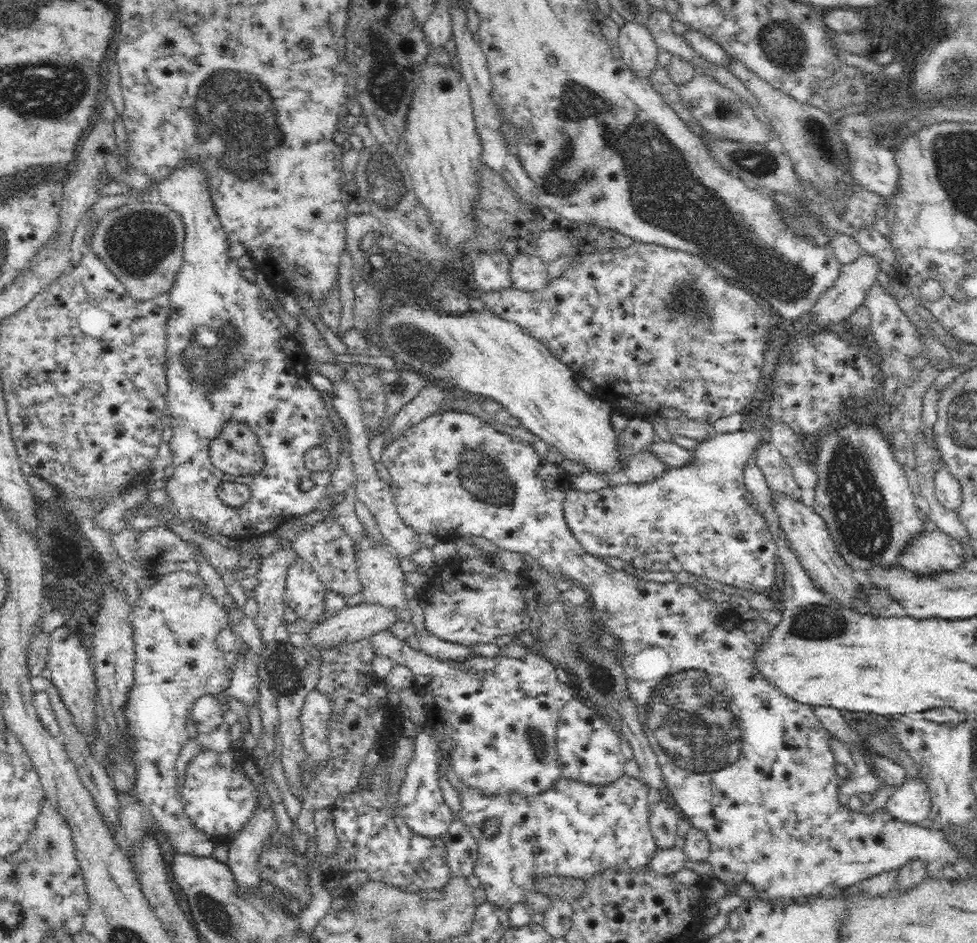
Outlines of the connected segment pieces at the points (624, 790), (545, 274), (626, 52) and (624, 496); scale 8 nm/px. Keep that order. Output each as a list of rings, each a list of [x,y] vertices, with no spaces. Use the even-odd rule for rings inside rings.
[[[628,775],[617,778],[614,782],[607,785],[595,785],[586,784],[574,779],[566,777],[560,777],[556,782],[552,783],[552,786],[542,790],[542,792],[536,792],[536,794],[526,794],[525,792],[505,791],[500,792],[486,792],[480,790],[477,786],[470,786],[469,784],[463,784],[459,795],[450,796],[455,807],[455,817],[459,819],[470,832],[470,835],[476,839],[476,864],[473,871],[479,878],[480,892],[487,896],[487,900],[499,907],[505,908],[510,911],[513,905],[516,903],[522,903],[524,894],[532,888],[532,876],[538,872],[538,874],[560,874],[560,876],[574,876],[574,878],[582,878],[582,880],[589,880],[596,874],[596,870],[602,870],[604,866],[614,866],[616,862],[625,864],[625,866],[640,867],[651,864],[656,851],[659,849],[659,843],[652,835],[652,830],[649,822],[650,809],[648,806],[648,798],[652,794],[651,790],[646,786],[645,782],[639,776],[637,778],[630,777]]]
[[[517,253],[512,261],[512,286],[522,291],[538,291],[550,286],[549,265],[536,256],[524,256]]]
[[[622,17],[622,26],[619,26],[616,40],[628,66],[644,77],[656,66],[659,51],[649,29],[649,24],[644,21]]]
[[[756,424],[752,430],[742,429],[736,432],[721,432],[718,431],[714,436],[705,441],[696,444],[690,451],[688,460],[682,464],[682,466],[667,467],[662,474],[657,475],[656,478],[650,482],[645,483],[628,483],[615,481],[611,487],[600,488],[594,492],[583,492],[580,490],[568,491],[565,503],[564,511],[565,517],[568,521],[568,526],[571,527],[575,537],[579,540],[582,548],[590,554],[597,557],[604,558],[622,558],[626,560],[632,571],[637,571],[642,574],[646,572],[650,576],[654,576],[657,572],[662,570],[670,570],[670,572],[680,572],[680,570],[686,570],[686,572],[694,572],[694,574],[702,574],[702,576],[708,576],[712,580],[720,580],[725,582],[727,587],[735,586],[736,588],[746,588],[746,593],[751,597],[753,602],[764,603],[772,594],[775,588],[779,586],[780,578],[780,566],[778,562],[776,545],[772,540],[772,535],[769,531],[769,526],[765,516],[760,512],[758,504],[753,497],[753,494],[746,486],[744,471],[746,468],[746,462],[752,451],[757,449],[758,434],[760,434],[760,424]]]

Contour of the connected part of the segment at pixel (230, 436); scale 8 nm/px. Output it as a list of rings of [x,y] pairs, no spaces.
[[[228,425],[226,433],[211,446],[215,465],[230,474],[256,474],[264,466],[260,445],[248,428]]]

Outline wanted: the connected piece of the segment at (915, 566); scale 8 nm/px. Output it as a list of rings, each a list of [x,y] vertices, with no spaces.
[[[929,524],[925,530],[910,534],[900,554],[896,554],[896,564],[926,575],[934,570],[950,570],[960,560],[958,540]]]

